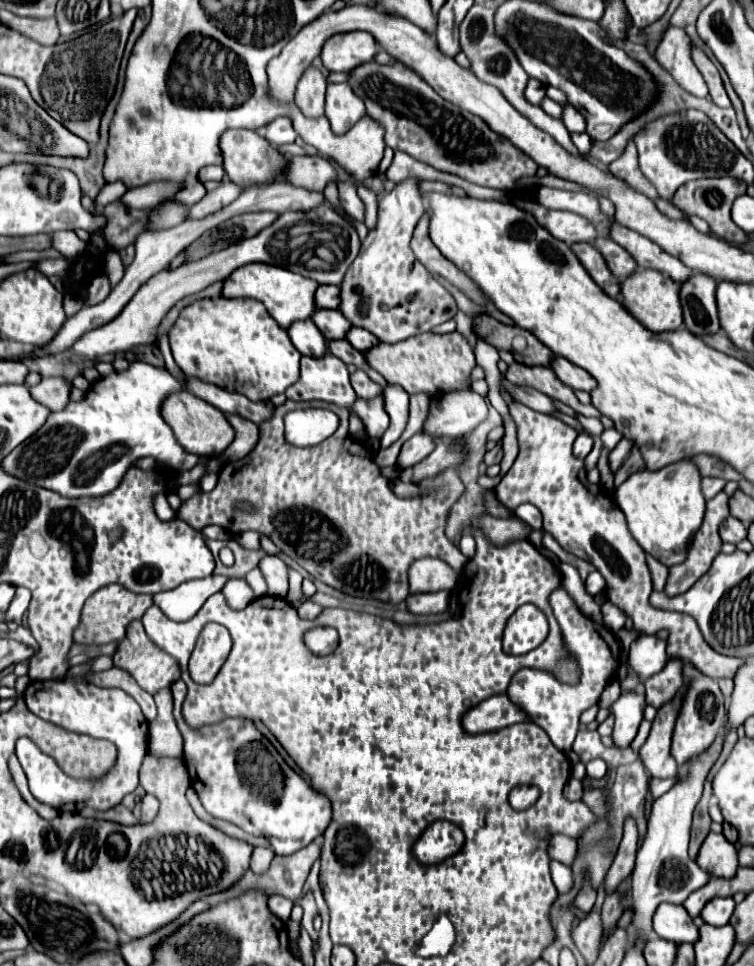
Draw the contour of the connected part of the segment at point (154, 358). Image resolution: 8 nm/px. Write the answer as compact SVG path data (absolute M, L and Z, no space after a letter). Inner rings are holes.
M142 344L142 346L130 348L130 350L124 352L122 356L124 356L128 362L136 362L136 360L140 360L140 362L148 362L148 364L158 366L158 368L166 368L166 364L164 364L164 356L162 356L162 352L158 350L156 344Z

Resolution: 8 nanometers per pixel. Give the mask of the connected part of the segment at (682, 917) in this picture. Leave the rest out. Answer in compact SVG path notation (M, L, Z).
M660 904L654 914L654 932L670 942L698 942L700 932L692 920L692 916L678 904Z

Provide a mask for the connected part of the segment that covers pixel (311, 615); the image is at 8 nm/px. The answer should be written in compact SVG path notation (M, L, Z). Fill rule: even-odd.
M308 600L308 604L304 602L304 604L298 608L298 614L300 614L302 618L306 618L306 620L314 620L322 610L324 610L324 608L322 608L320 604L314 604L312 600Z

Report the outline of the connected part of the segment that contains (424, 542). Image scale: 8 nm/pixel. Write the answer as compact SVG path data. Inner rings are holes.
M286 400L282 406L274 408L274 414L268 422L260 424L258 446L238 462L228 462L218 474L218 486L212 492L194 494L190 500L180 506L180 520L188 522L194 530L200 530L208 524L218 524L230 534L244 530L258 530L272 538L282 554L290 556L304 570L308 570L316 580L360 598L376 598L390 604L400 604L408 596L408 568L418 558L440 558L458 574L462 564L468 562L464 554L446 538L446 522L452 504L464 492L464 486L456 470L446 470L444 474L420 482L424 494L418 498L398 498L390 490L390 482L382 476L378 464L372 460L372 452L358 440L352 440L348 434L350 410L340 406L328 406L326 402L294 402ZM296 408L328 408L340 416L338 430L324 442L308 448L292 446L284 440L284 416ZM236 500L248 500L256 506L256 516L248 516L234 508Z

